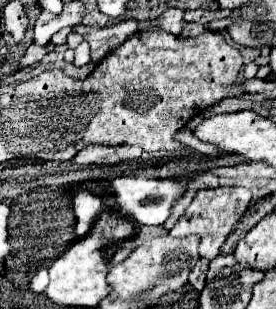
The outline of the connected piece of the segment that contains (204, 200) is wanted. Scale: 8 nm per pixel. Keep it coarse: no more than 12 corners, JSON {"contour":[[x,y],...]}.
{"contour":[[247,188],[201,190],[171,236],[213,260],[251,204]]}

